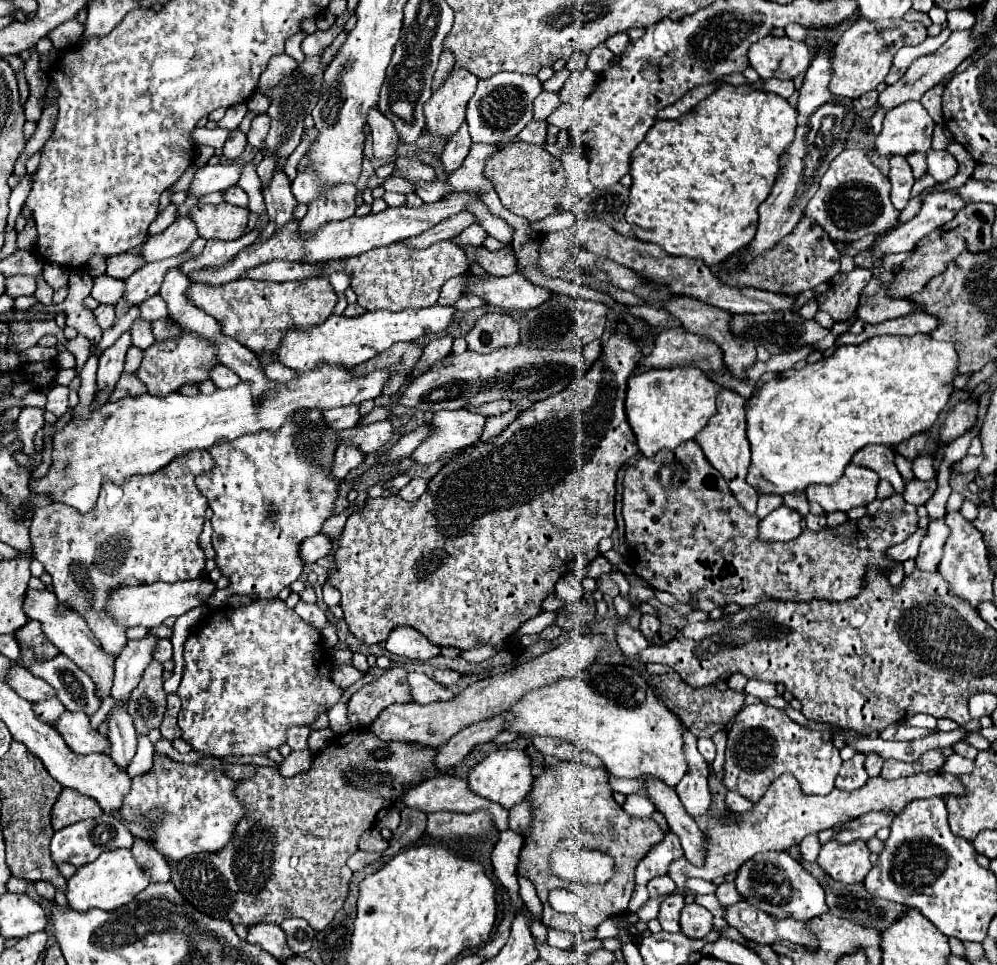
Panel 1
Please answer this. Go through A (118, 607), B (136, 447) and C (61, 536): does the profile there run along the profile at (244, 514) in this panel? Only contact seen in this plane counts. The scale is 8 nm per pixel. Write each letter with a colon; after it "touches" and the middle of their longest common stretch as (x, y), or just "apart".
A: touches (211, 595)
B: touches (265, 429)
C: touches (204, 472)

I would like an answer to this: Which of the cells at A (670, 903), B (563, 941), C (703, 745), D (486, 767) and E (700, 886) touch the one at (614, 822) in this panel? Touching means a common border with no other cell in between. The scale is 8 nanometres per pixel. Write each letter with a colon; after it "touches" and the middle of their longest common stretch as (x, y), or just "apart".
A: apart
B: touches (567, 931)
C: apart
D: touches (530, 789)
E: apart

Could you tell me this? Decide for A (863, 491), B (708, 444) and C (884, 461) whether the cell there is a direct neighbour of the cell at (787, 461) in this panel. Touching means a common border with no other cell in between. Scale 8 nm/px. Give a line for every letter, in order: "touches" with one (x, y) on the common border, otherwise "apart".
A: touches (830, 484)
B: touches (750, 455)
C: touches (869, 444)

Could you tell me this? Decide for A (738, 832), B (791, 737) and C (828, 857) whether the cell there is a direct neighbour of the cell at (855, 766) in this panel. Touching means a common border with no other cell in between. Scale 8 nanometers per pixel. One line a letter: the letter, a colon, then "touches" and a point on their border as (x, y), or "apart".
A: touches (852, 790)
B: touches (837, 774)
C: apart

